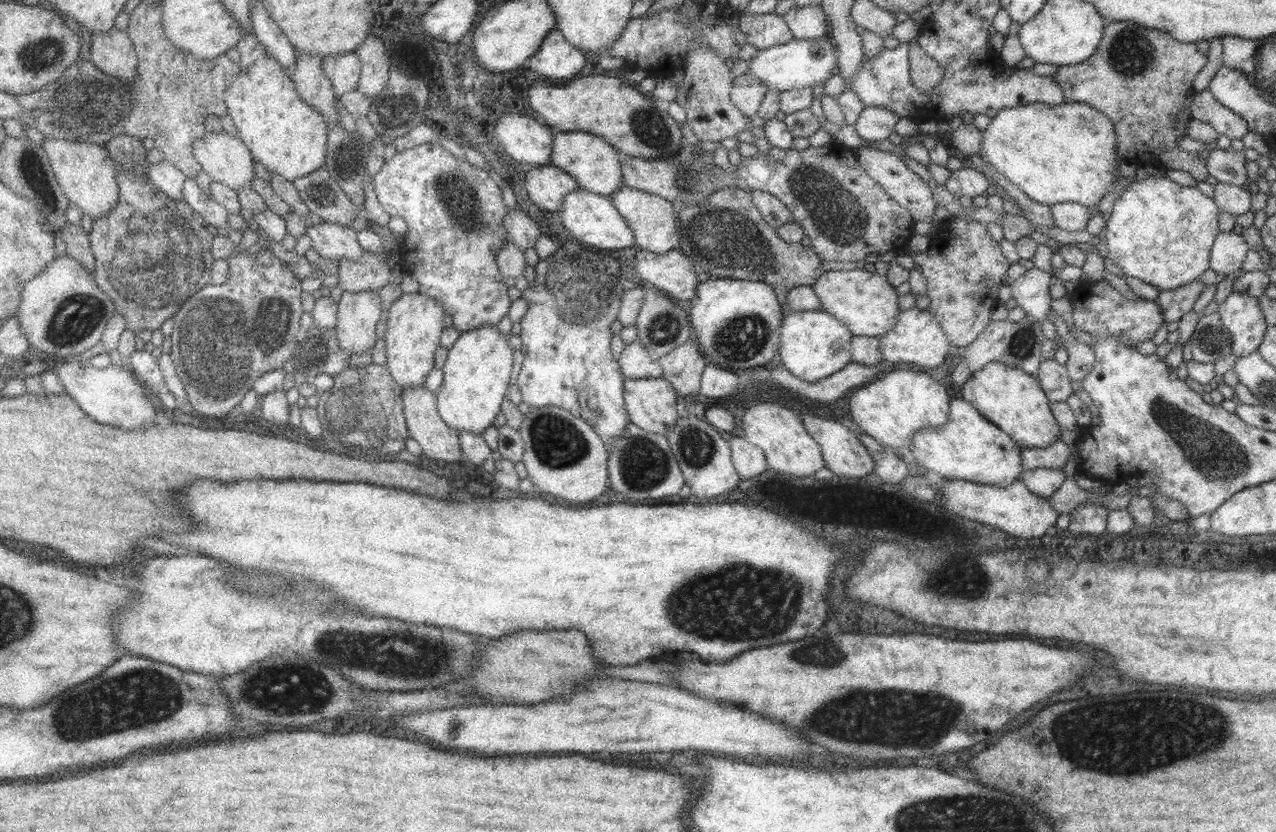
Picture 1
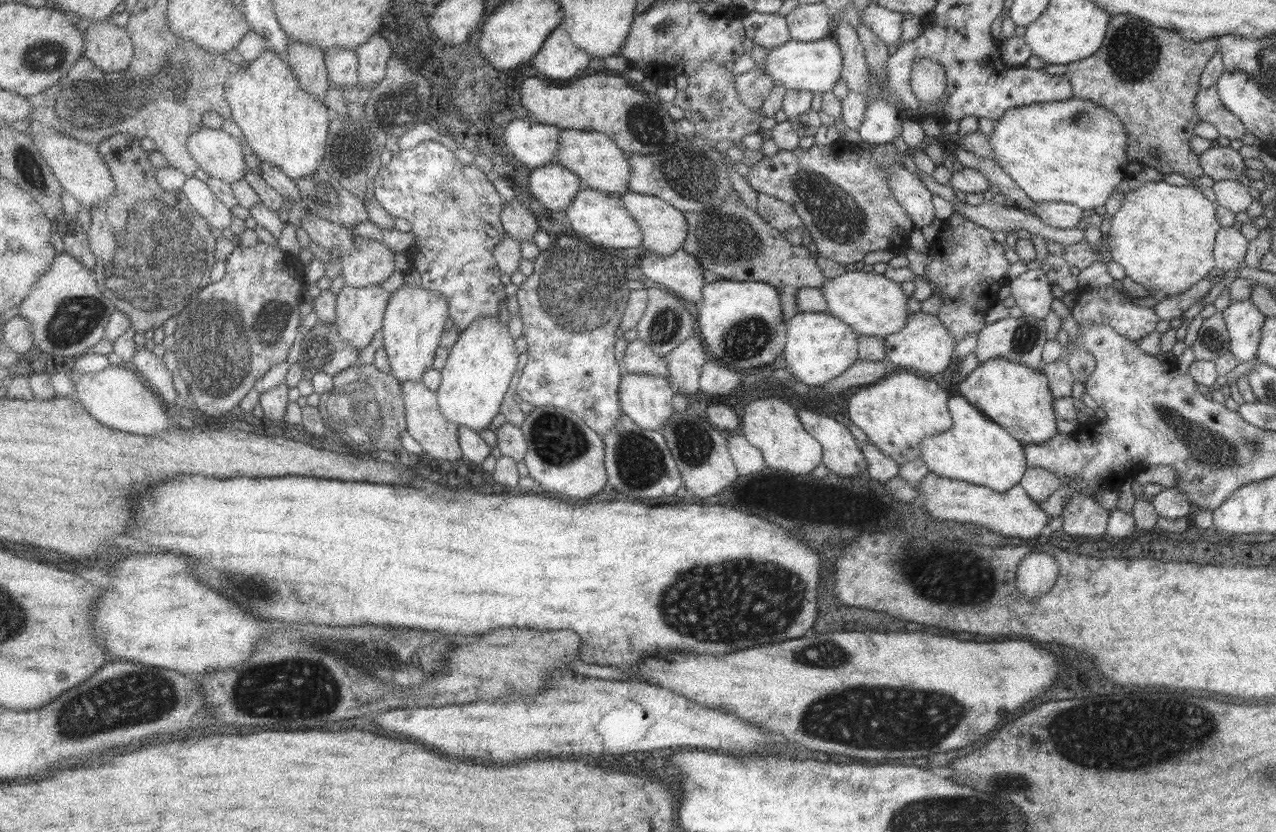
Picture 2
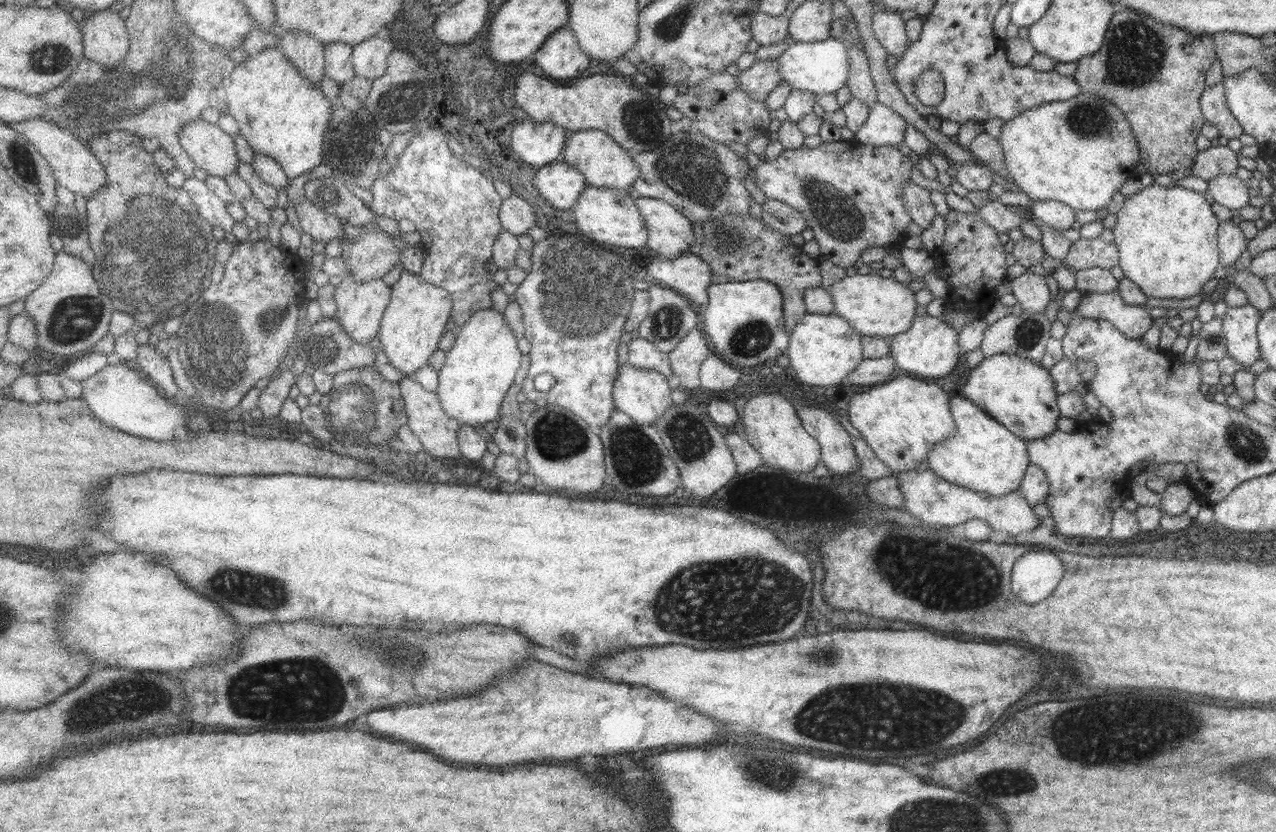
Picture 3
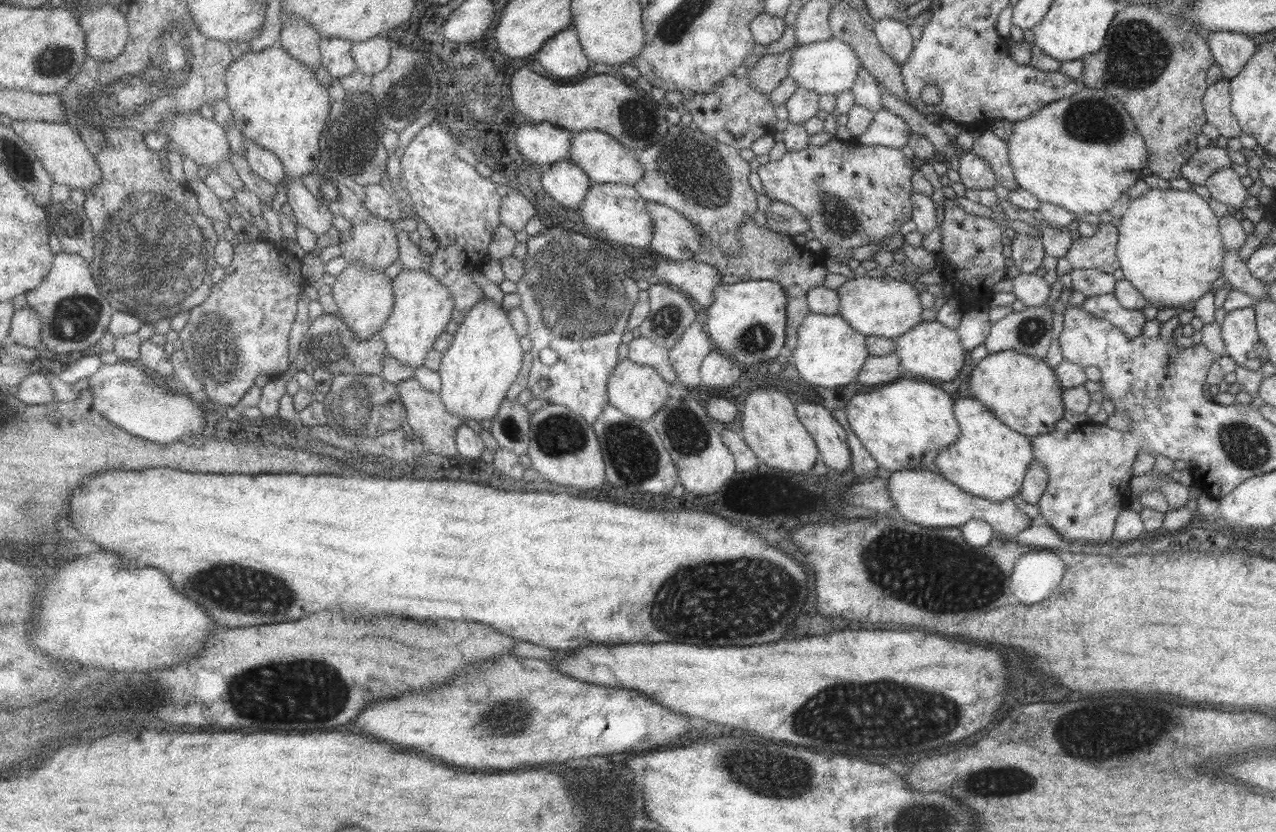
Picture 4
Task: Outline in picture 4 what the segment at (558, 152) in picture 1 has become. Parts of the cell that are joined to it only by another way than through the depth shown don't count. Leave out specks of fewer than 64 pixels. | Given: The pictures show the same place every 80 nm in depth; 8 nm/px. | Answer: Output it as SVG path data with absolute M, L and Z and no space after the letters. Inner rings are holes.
M585 130L572 134L572 147L569 150L569 161L573 161L588 174L593 183L635 184L644 171L642 164L629 148L617 142L617 139L600 130Z

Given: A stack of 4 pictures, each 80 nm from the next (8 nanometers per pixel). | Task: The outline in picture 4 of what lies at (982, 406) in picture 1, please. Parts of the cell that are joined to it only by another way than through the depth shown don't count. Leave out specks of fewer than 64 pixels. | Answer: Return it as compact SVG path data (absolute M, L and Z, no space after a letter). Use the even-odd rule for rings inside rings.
M1004 350L985 355L974 367L969 378L968 396L981 401L995 418L1005 426L1028 437L1055 430L1055 422L1062 418L1063 391L1054 368L1039 357Z

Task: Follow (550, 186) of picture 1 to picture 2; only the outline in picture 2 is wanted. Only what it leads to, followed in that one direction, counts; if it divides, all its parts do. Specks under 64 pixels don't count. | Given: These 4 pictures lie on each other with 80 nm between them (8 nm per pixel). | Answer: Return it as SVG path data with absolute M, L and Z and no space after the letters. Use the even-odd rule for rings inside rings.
M556 161L533 169L529 177L529 189L532 194L552 212L564 211L581 187L580 178Z

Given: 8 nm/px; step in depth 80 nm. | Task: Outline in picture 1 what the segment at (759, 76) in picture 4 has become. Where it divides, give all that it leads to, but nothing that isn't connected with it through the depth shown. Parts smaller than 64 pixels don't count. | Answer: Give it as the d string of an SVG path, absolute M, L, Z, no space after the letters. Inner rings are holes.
M745 74L735 77L732 82L733 85L730 88L731 102L746 117L756 114L761 100L768 91L767 86L757 82L757 78L751 78Z

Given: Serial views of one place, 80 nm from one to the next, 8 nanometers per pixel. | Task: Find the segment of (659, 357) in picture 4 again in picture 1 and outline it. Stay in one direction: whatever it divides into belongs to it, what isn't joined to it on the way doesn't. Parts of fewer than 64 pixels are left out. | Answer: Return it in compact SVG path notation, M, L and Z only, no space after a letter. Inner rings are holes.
M639 340L625 344L617 362L620 362L621 372L625 379L657 378L662 374L657 358L653 358Z

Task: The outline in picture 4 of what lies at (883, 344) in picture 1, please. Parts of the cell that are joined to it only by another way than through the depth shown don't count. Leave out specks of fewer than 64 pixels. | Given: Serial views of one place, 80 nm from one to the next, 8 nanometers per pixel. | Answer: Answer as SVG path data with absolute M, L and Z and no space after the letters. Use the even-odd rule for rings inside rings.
M919 321L907 332L895 338L894 353L900 358L904 374L913 372L915 378L923 376L928 382L951 382L964 365L965 352L956 329L945 328L937 321Z

